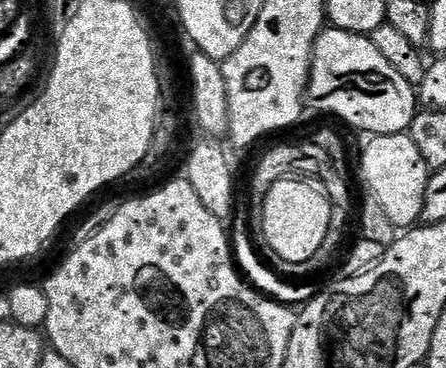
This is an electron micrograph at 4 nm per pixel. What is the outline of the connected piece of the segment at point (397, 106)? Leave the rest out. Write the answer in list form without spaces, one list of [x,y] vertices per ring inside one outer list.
[[[330,27],[320,33],[313,59],[311,60],[311,78],[307,84],[306,100],[311,101],[323,113],[332,113],[340,117],[347,125],[355,129],[364,129],[367,135],[385,133],[407,133],[417,114],[417,89],[410,85],[398,71],[377,51],[370,36],[362,37],[349,31],[341,31]]]

